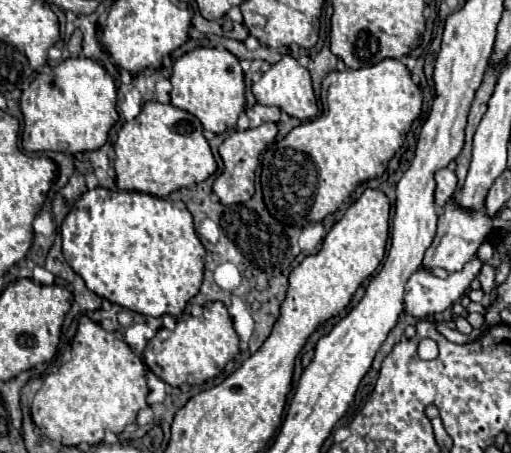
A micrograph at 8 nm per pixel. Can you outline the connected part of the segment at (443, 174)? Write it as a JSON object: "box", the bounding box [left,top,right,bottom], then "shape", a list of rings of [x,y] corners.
{"box":[435,168,457,210],"shape":[[[441,168],[435,174],[435,182],[437,182],[437,188],[435,188],[435,206],[441,210],[445,206],[445,202],[453,196],[453,190],[457,186],[457,176],[449,168]]]}

